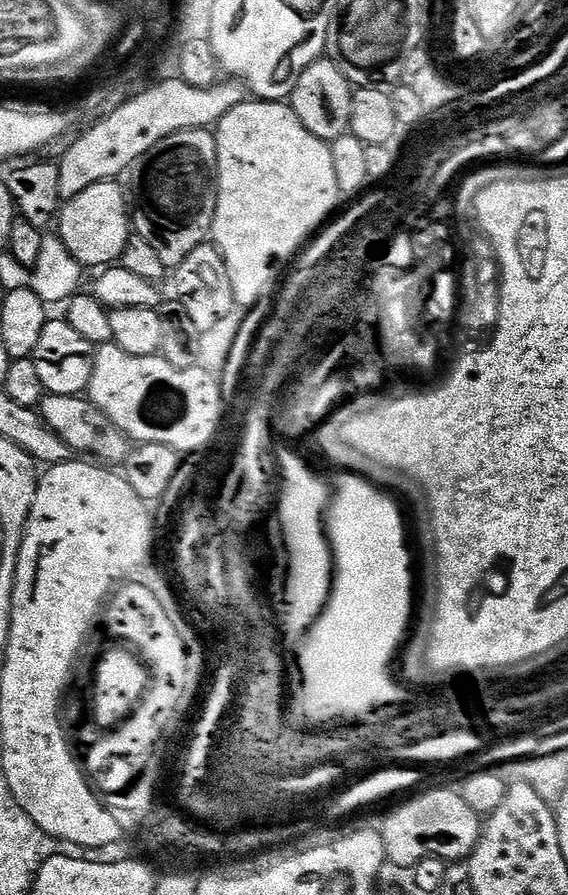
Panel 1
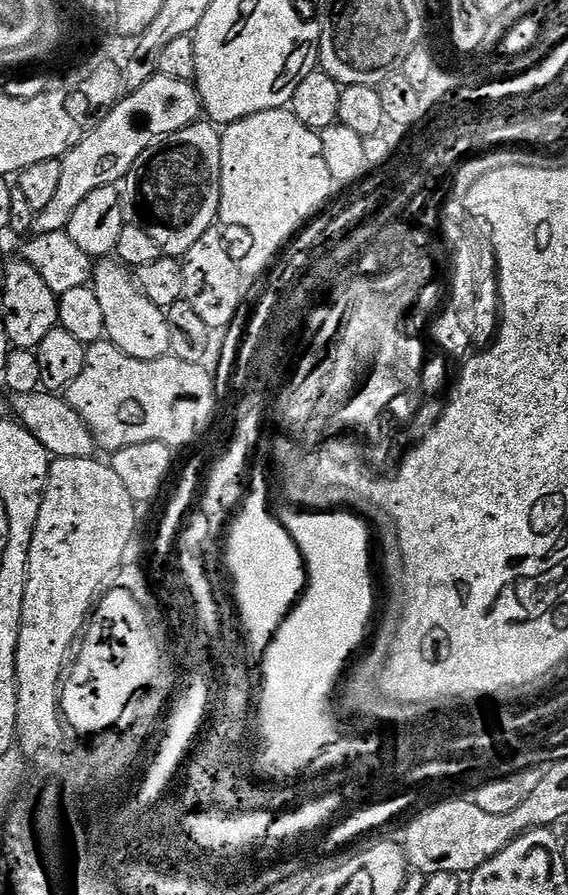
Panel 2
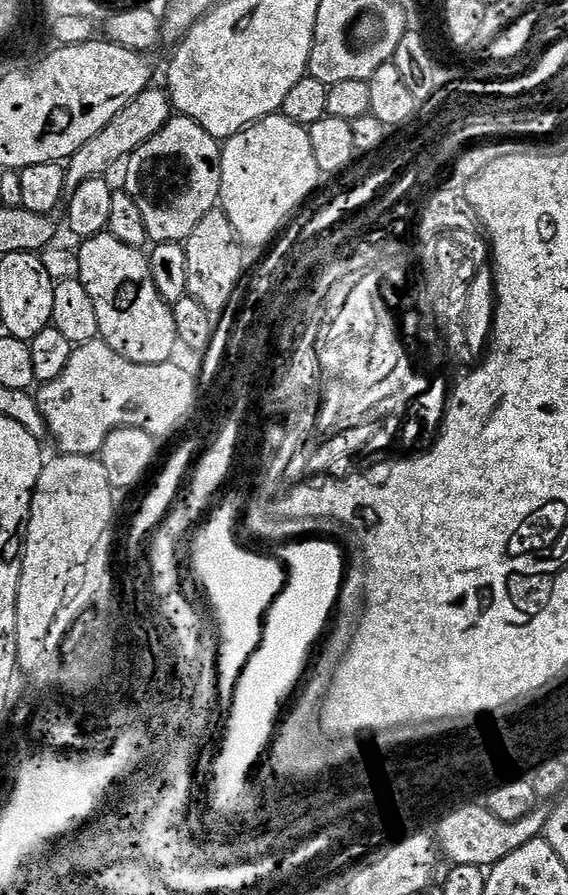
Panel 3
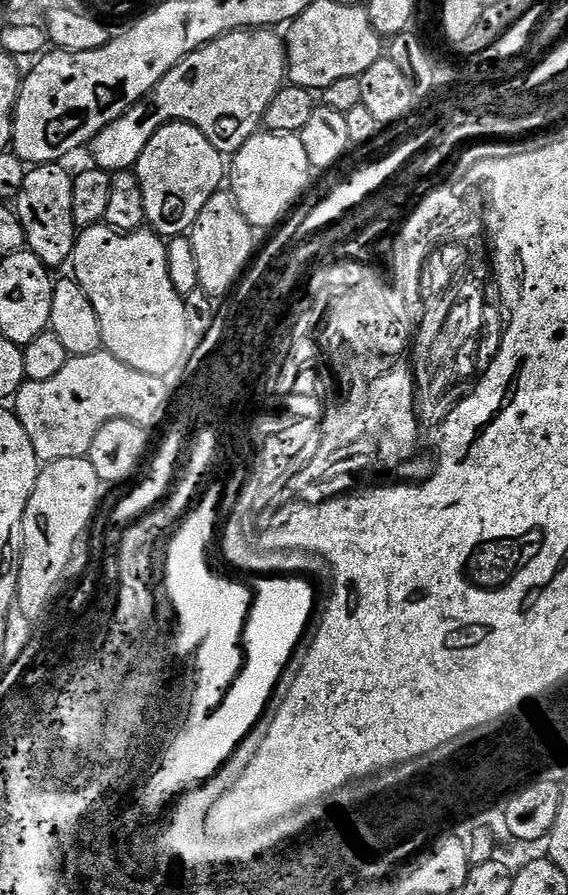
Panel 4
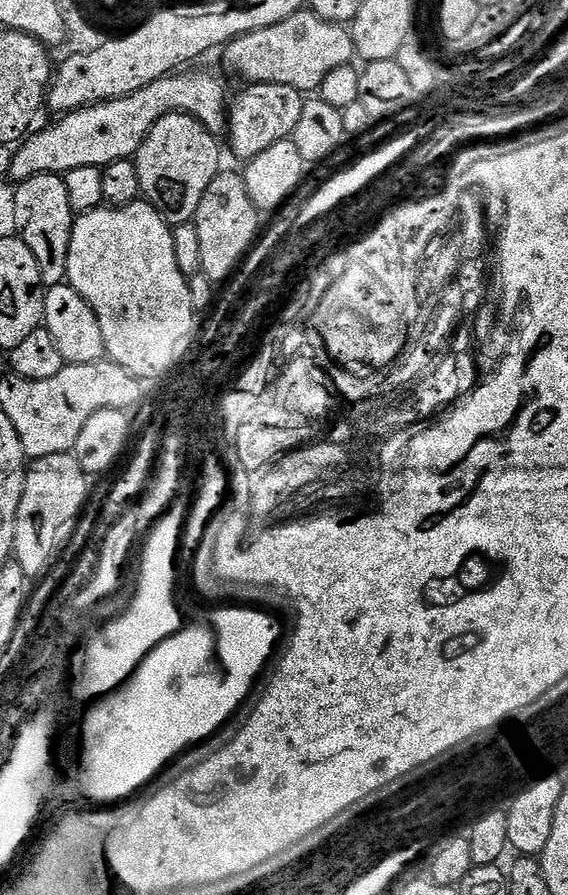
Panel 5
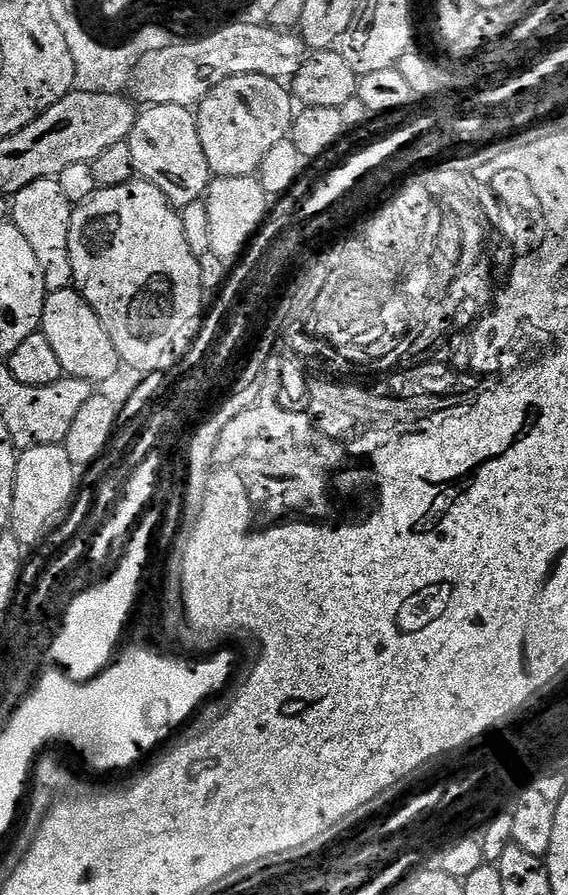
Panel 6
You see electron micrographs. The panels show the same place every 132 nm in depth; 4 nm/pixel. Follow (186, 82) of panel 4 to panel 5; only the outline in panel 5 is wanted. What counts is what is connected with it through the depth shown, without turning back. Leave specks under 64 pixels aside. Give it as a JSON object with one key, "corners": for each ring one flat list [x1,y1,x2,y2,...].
{"corners":[[192,70,163,76,150,82,150,86,142,86,142,90,117,100,75,108,72,112,63,113,41,132,33,131,16,148,11,179,19,182,47,172,63,174,78,166,94,166,103,170,110,162,133,159,150,130,154,130,160,119,171,112,184,112,200,120,202,126,213,134,223,133,228,127,230,107,230,95,223,78,212,72,188,71]]}

